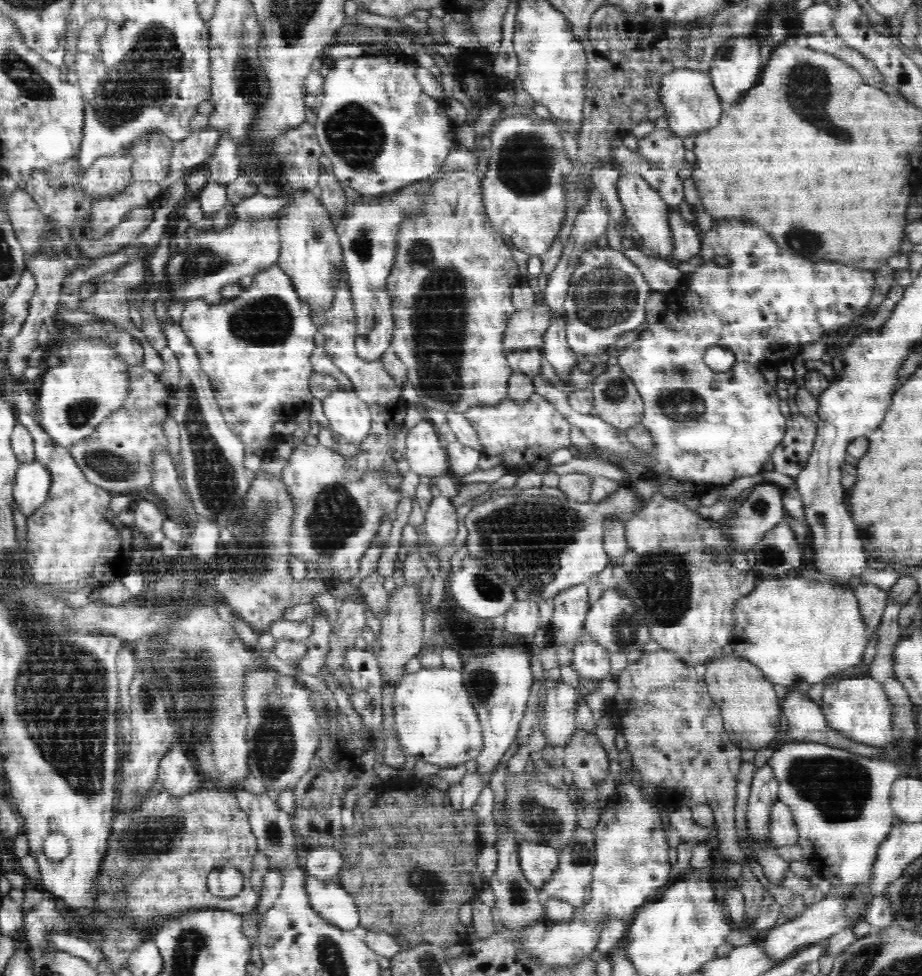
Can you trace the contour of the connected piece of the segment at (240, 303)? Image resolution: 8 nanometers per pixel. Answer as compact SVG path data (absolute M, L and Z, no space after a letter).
M274 265L258 271L249 288L227 299L225 304L208 304L204 299L196 299L182 305L183 310L179 313L182 333L194 347L201 369L208 375L225 423L244 448L248 446L254 453L265 450L267 459L273 458L284 439L278 432L272 431L272 426L276 422L295 419L313 399L308 383L313 371L309 360L315 347L313 338L317 329L309 312L302 308L290 278Z

